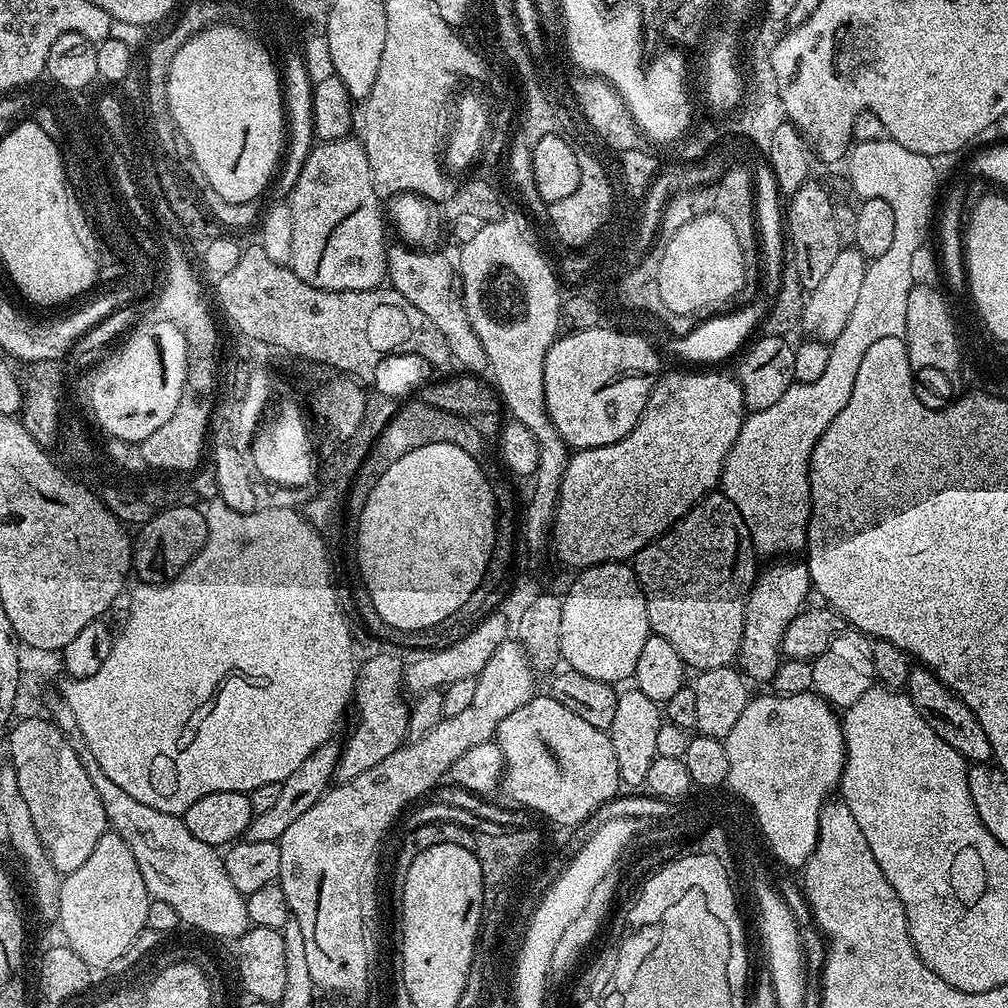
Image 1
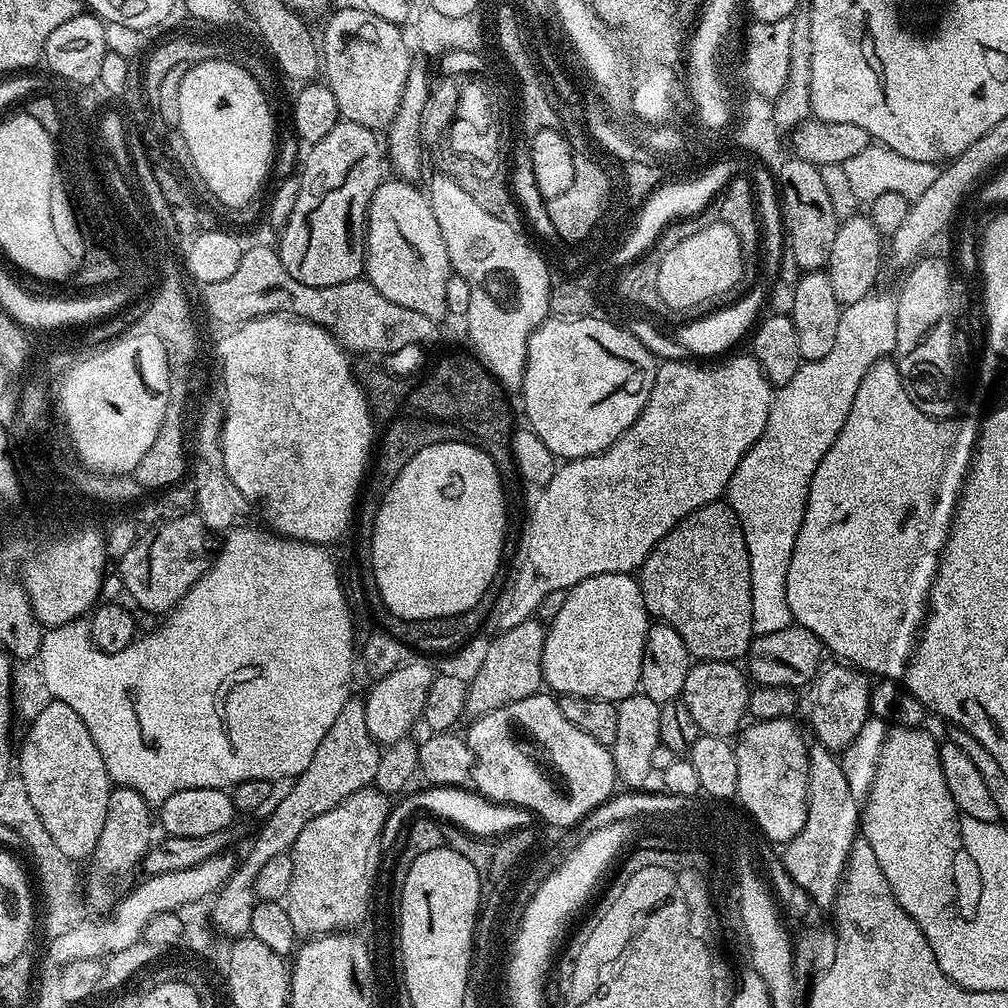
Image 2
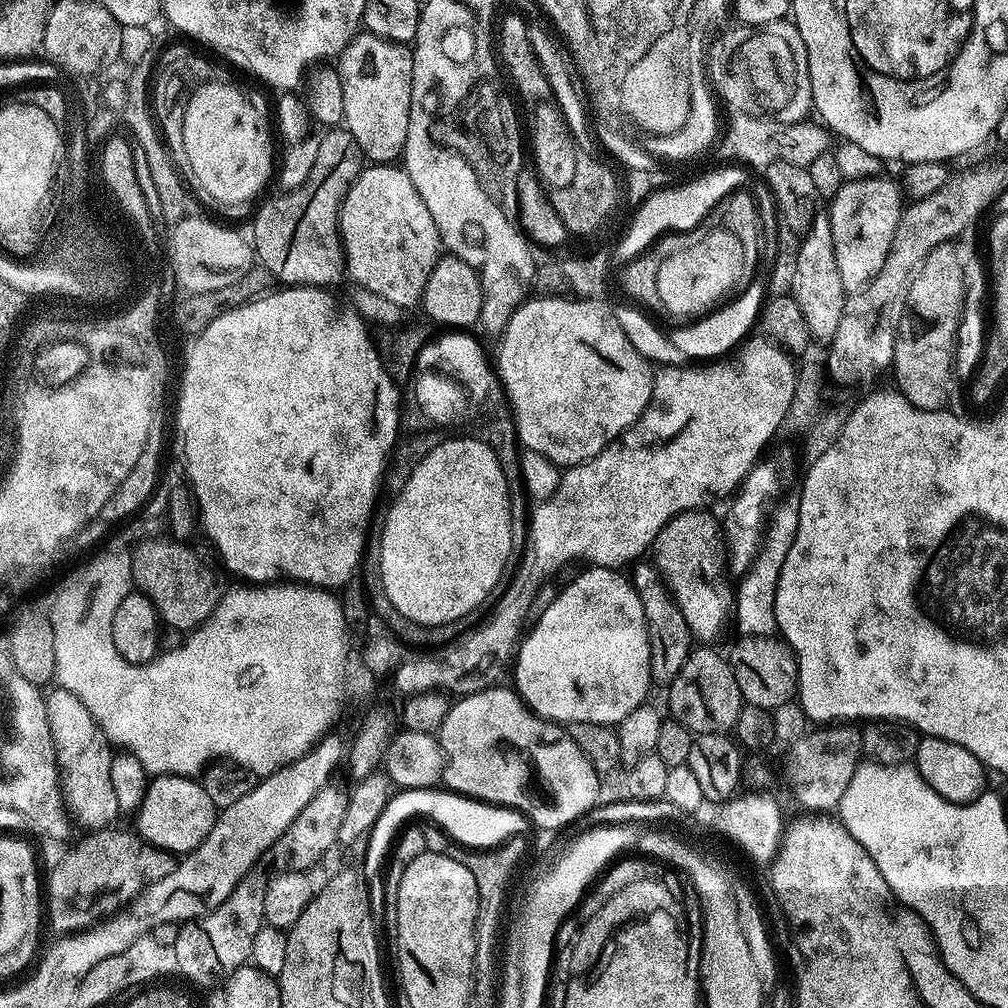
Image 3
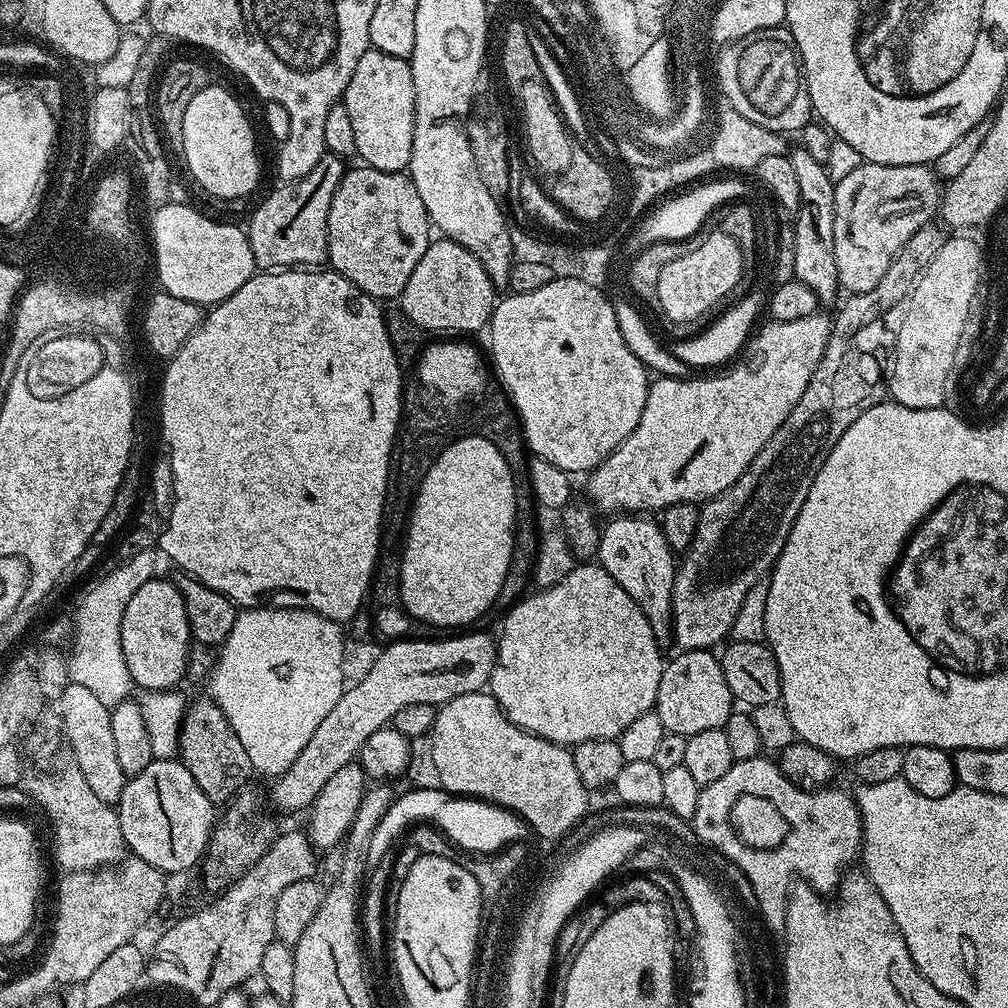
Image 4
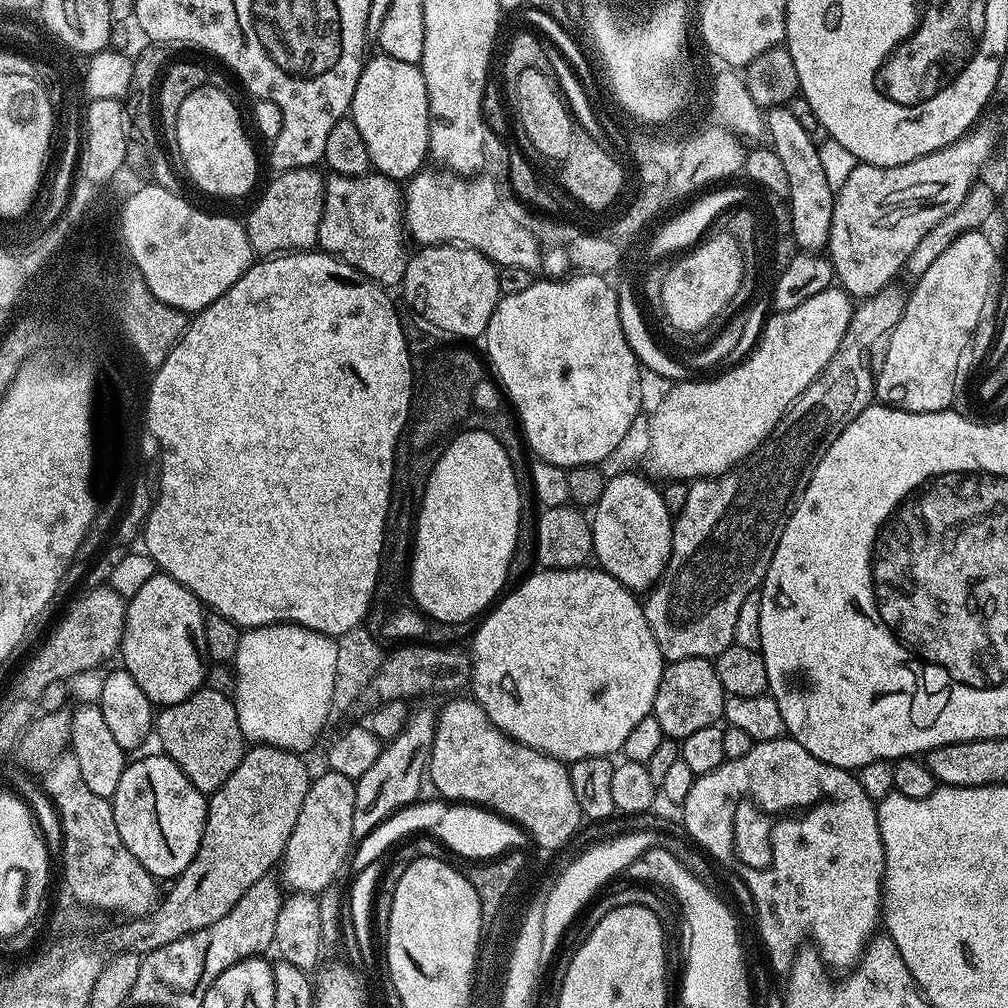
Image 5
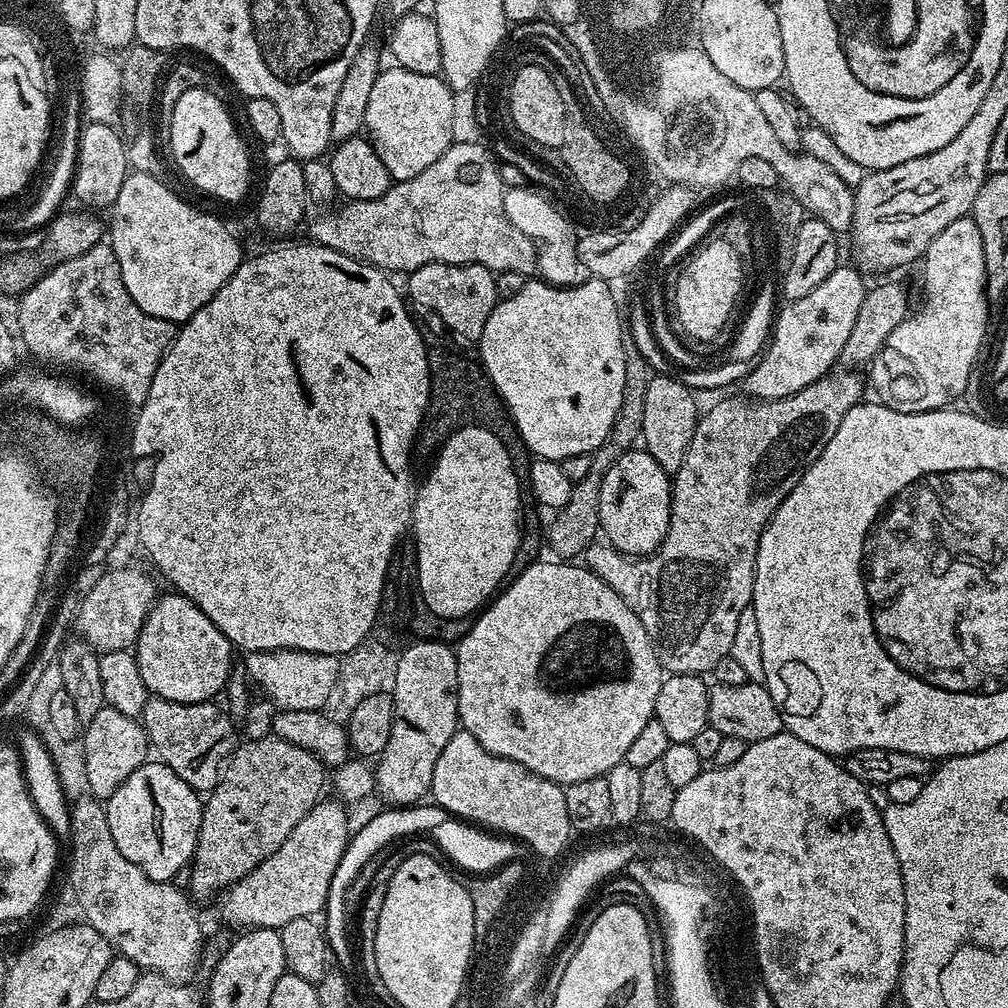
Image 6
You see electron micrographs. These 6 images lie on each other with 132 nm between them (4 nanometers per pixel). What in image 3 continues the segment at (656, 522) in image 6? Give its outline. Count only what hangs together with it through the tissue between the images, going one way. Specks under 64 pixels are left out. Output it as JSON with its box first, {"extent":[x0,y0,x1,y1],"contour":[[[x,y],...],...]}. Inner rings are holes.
{"extent":[630,563,694,686],"contour":[[[637,563],[631,569],[633,572],[630,572],[630,579],[636,587],[638,598],[644,604],[646,630],[650,642],[652,679],[657,685],[667,686],[676,677],[678,670],[682,670],[682,666],[686,666],[686,658],[694,647],[694,637],[692,631],[686,626],[686,618],[682,618],[682,610],[673,602],[660,573],[651,563],[644,563]]]}

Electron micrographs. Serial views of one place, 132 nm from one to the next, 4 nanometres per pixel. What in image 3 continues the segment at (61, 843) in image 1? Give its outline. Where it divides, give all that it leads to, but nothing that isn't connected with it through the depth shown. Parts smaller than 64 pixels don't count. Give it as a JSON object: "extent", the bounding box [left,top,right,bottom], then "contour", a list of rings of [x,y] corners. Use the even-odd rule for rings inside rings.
{"extent":[46,686,121,830],"contour":[[[59,686],[53,687],[53,689],[53,692],[49,691],[46,696],[46,714],[50,718],[50,734],[56,751],[58,785],[62,793],[63,805],[70,813],[71,819],[75,823],[77,820],[84,830],[107,828],[115,821],[112,820],[115,816],[121,815],[118,798],[114,798],[114,785],[110,783],[110,766],[114,755],[113,745],[108,743],[108,739],[104,737],[104,731],[94,722],[90,710],[86,710],[86,706],[82,706],[82,702],[78,698],[74,698],[74,694],[70,694],[70,690]]]}

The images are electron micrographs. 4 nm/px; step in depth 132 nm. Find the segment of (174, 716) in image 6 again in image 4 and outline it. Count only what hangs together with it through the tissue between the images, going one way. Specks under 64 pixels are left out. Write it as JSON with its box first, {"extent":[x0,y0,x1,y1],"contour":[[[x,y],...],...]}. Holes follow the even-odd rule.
{"extent":[178,698,254,806],"contour":[[[210,698],[196,700],[187,705],[184,720],[180,723],[178,737],[178,759],[190,770],[194,782],[198,782],[198,790],[210,798],[214,806],[224,806],[232,800],[254,776],[250,754],[242,750],[242,742],[238,742],[238,734],[228,727],[226,714]]]}

